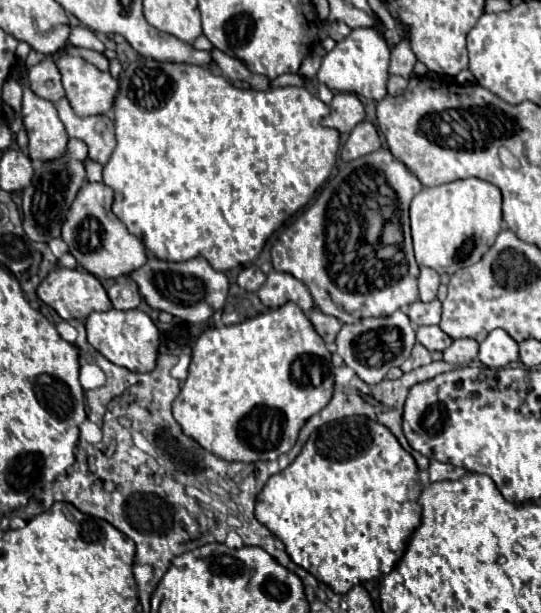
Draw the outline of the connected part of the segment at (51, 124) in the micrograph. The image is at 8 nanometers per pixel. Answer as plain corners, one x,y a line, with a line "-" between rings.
23,87
21,118
29,136
29,158
55,160
65,154
69,136
55,106
49,100
35,96
28,87

